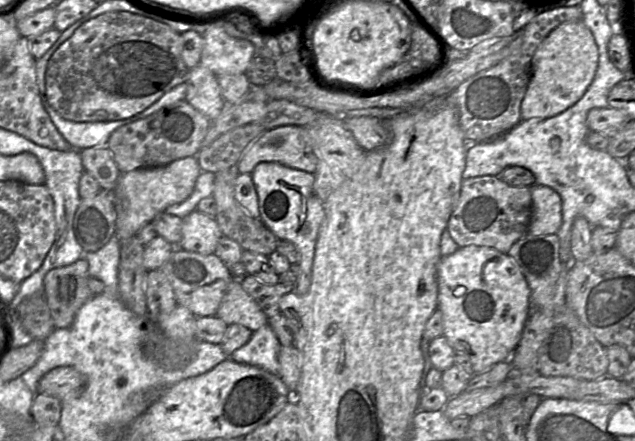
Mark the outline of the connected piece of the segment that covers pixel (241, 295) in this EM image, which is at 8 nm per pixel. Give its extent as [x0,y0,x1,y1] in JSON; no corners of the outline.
[216,279,268,332]

